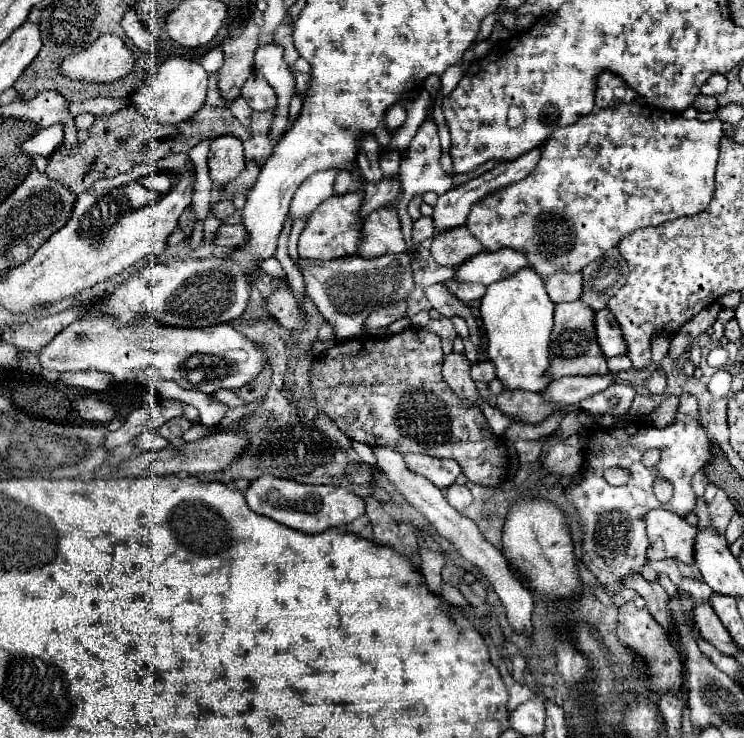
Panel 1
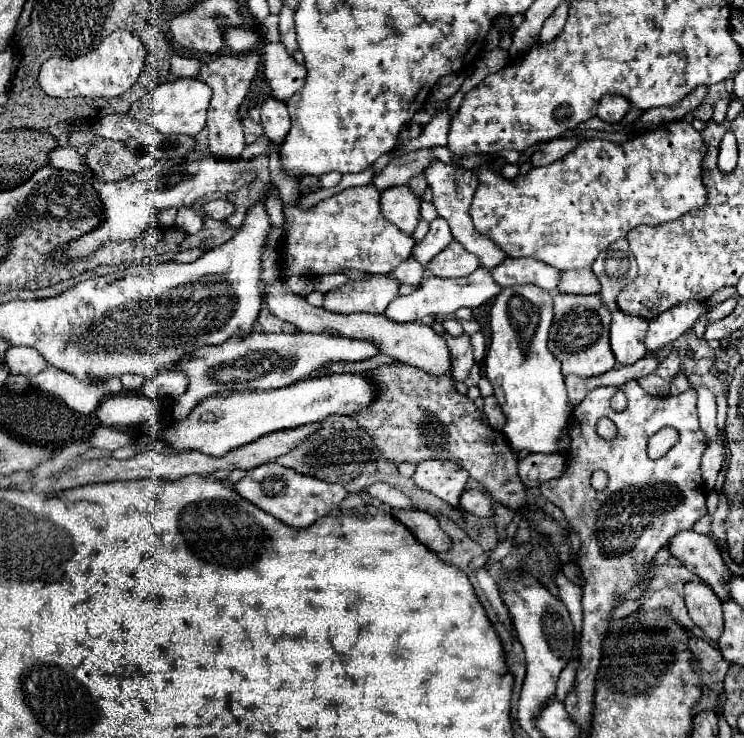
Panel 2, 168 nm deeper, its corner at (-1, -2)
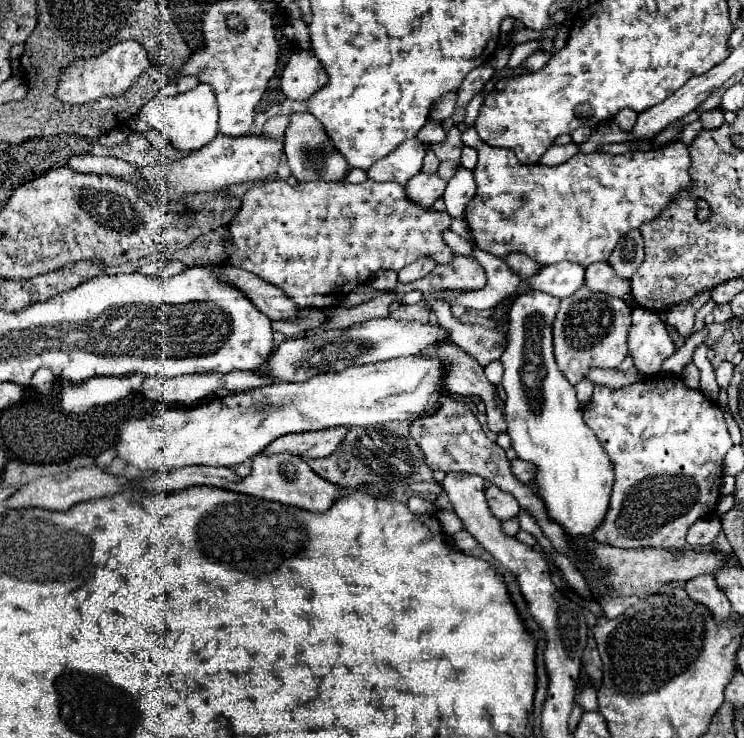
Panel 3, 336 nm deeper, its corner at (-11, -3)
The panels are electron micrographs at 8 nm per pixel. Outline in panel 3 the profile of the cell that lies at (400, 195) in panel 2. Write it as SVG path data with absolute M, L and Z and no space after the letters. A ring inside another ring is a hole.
M421 172L419 176L413 176L407 182L405 190L413 202L421 204L423 208L431 208L433 202L443 196L445 186L447 186L447 182L443 178L439 178L439 174L423 174Z

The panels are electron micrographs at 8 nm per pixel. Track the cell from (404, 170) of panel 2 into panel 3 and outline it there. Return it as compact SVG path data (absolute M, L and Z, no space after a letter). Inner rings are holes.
M453 126L453 128L449 130L449 136L447 136L443 142L433 144L431 148L433 148L433 152L437 154L439 160L455 160L455 162L457 162L459 156L461 156L461 148L463 148L461 130L459 130L457 126Z

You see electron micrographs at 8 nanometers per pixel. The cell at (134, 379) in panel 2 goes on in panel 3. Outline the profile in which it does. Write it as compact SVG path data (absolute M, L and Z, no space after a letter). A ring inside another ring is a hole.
M105 376L105 378L93 378L85 380L81 384L67 384L61 392L61 408L65 412L83 414L93 406L103 406L109 402L117 402L131 394L133 390L139 390L145 376Z

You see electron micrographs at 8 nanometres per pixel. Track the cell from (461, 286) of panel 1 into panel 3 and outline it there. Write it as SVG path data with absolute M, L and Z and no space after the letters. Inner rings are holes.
M453 219L450 229L471 244L473 256L485 269L487 286L477 292L435 292L435 296L445 298L451 306L463 304L465 308L473 308L473 310L493 308L501 300L513 296L519 288L519 276L501 258L495 258L492 254L477 248L464 220Z

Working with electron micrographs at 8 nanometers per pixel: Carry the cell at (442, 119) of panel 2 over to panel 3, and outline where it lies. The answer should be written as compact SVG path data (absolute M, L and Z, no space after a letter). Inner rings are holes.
M417 138L405 140L389 156L379 160L379 164L373 164L373 168L367 170L367 176L375 182L393 180L399 184L407 184L407 180L411 176L421 172L423 156L425 156L425 144L423 142L419 142Z

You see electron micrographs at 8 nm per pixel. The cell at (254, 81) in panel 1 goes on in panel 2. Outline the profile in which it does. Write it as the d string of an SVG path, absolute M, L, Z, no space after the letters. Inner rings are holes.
M267 97L261 105L261 125L267 133L267 137L273 143L281 145L285 135L291 129L291 119L289 119L289 111L287 111L285 103L275 97Z

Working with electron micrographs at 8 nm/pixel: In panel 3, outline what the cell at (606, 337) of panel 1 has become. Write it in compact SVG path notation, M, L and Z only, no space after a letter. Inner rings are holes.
M635 308L629 330L629 352L637 370L643 374L657 374L663 360L675 350L677 348L659 316L645 308Z

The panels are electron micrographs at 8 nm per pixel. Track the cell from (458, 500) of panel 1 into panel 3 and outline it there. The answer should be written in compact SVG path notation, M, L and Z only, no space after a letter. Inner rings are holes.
M489 486L489 488L485 490L485 496L487 496L487 502L489 502L489 506L491 506L491 512L493 512L499 520L509 520L509 518L517 516L519 504L517 504L517 500L515 500L511 494L499 490L497 486Z

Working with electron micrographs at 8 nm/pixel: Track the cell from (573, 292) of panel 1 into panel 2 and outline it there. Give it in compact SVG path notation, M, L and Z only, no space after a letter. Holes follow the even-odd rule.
M575 269L561 273L561 283L557 287L559 293L573 293L573 295L591 295L599 293L597 277L591 269Z

